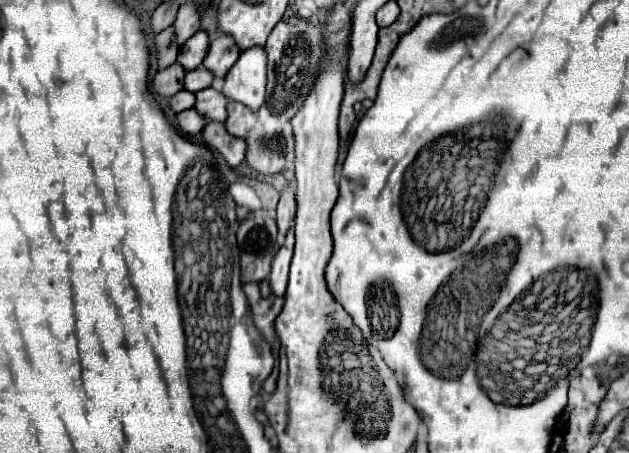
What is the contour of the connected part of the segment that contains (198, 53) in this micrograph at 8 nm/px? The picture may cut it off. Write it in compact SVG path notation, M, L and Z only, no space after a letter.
M199 30L197 34L193 34L191 40L187 40L187 42L179 48L177 62L179 62L185 70L195 70L195 68L201 66L207 50L209 50L207 34L205 34L203 30Z

